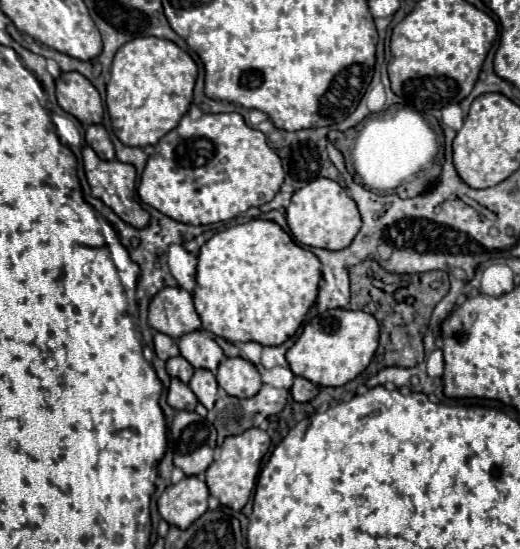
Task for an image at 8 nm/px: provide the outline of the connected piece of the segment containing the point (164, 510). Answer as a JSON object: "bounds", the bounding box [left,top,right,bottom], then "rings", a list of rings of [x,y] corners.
{"bounds":[157,476,209,530],"rings":[[[185,476],[179,484],[169,486],[157,500],[161,518],[169,526],[187,530],[199,516],[207,512],[209,490],[197,476]]]}

